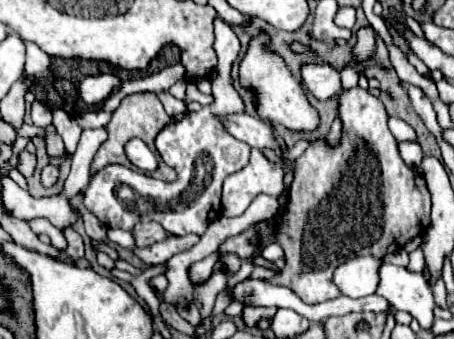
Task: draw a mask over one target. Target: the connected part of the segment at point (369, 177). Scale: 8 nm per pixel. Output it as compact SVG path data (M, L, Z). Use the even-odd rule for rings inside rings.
M360 87L340 91L338 115L344 123L342 143L338 147L328 147L326 141L316 141L304 151L302 157L296 159L296 177L290 185L288 205L282 211L282 221L272 223L272 231L266 237L260 237L256 225L252 225L248 231L230 237L220 245L220 253L232 251L246 259L256 249L256 245L266 247L270 243L278 243L286 253L285 267L280 275L266 281L292 289L308 305L340 297L340 291L332 281L332 273L344 261L358 255L384 257L388 253L394 253L416 235L422 235L430 225L432 203L426 181L416 169L408 169L408 165L400 157L398 141L388 129L388 113L382 101Z

